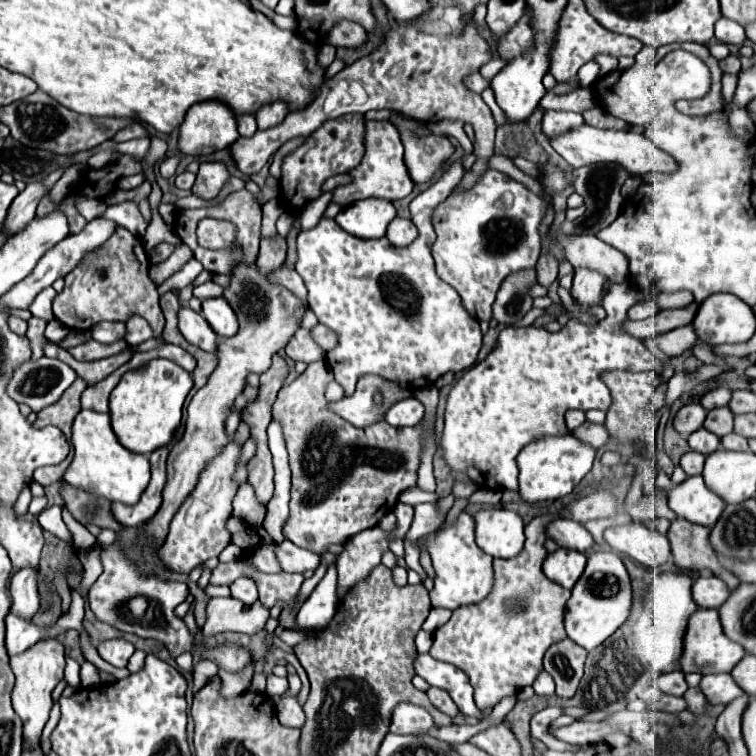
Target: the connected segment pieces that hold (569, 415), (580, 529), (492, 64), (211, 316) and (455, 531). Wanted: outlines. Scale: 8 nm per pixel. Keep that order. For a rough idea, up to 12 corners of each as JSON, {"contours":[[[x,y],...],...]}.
{"contours":[[[567,411],[569,431],[577,429],[581,423],[585,423],[583,411]],[[573,519],[547,523],[547,535],[565,549],[587,551],[595,541]],[[491,59],[481,75],[485,79],[493,79],[501,67],[505,65],[503,59]],[[225,297],[203,301],[203,317],[219,337],[237,333]],[[473,517],[421,537],[435,567],[433,607],[479,603],[493,557],[475,545]]]}

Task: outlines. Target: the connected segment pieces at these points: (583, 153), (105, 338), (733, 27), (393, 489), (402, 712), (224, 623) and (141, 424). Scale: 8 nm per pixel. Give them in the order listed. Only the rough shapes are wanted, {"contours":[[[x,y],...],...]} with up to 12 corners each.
{"contours":[[[591,125],[551,139],[571,165],[617,163],[629,175],[677,161],[639,131]],[[99,323],[91,337],[101,343],[123,339],[125,323]],[[721,17],[715,39],[725,45],[743,45],[745,29]],[[311,363],[273,403],[285,539],[323,555],[417,483],[425,425],[357,429]],[[401,703],[391,731],[417,735],[431,729],[425,709]],[[233,597],[207,603],[205,637],[265,629],[269,609]],[[169,359],[125,373],[111,427],[133,453],[173,441],[191,375]]]}

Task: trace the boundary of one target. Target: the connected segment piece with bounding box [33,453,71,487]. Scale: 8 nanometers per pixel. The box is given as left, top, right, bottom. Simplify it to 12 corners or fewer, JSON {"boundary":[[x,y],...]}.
{"boundary":[[71,453],[55,467],[39,467],[33,479],[39,485],[51,485],[63,479]]}

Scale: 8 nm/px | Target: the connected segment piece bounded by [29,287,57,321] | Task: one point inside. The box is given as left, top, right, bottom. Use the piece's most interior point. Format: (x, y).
(41, 307)

